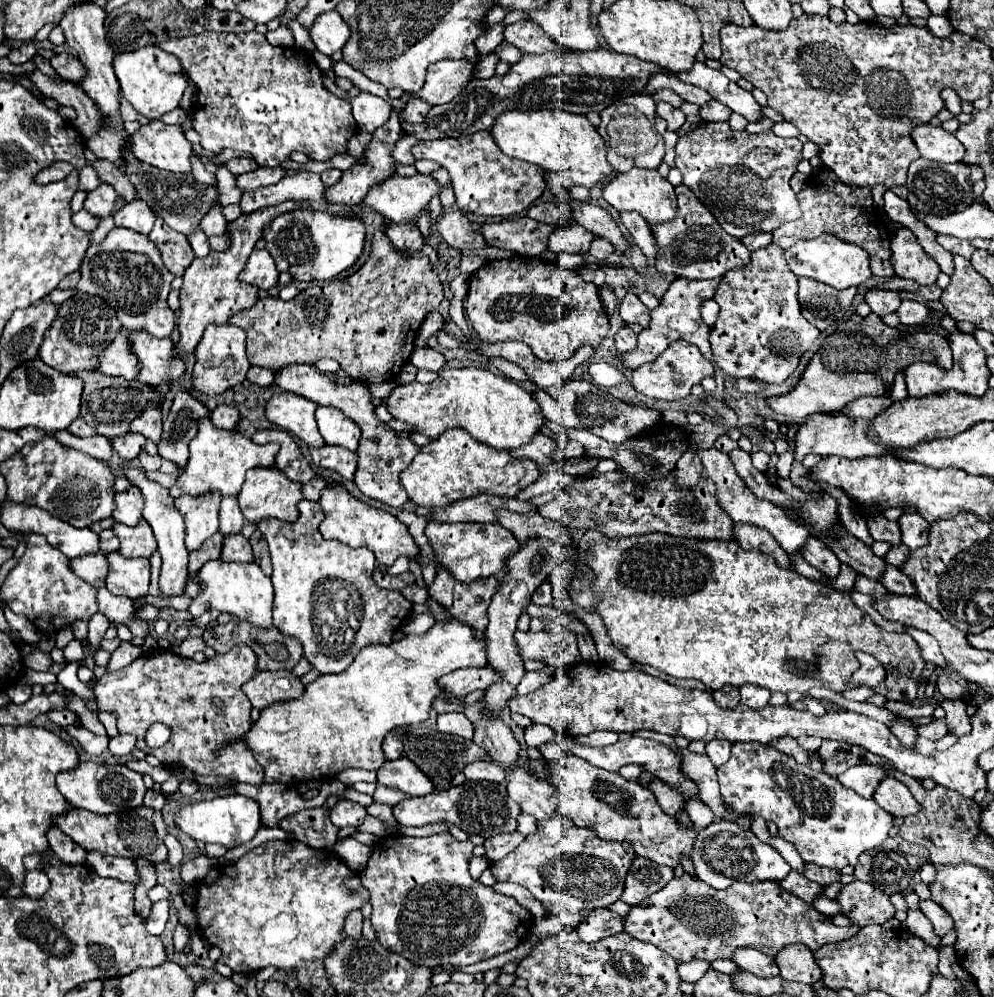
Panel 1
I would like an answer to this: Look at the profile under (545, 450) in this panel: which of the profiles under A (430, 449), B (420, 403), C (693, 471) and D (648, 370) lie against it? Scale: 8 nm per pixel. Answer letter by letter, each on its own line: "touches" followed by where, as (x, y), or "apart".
A: touches (524, 458)
B: touches (526, 443)
C: apart
D: apart

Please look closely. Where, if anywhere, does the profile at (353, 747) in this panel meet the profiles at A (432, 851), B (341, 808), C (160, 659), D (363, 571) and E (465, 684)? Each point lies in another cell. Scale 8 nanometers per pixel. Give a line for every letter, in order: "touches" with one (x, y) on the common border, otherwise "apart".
A: apart
B: apart
C: touches (251, 752)
D: touches (356, 656)
E: touches (453, 672)

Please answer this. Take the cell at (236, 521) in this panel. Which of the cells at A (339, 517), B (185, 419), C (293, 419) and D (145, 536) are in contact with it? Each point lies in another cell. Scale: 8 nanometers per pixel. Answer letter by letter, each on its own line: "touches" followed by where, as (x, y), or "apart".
A: apart
B: apart
C: apart
D: apart

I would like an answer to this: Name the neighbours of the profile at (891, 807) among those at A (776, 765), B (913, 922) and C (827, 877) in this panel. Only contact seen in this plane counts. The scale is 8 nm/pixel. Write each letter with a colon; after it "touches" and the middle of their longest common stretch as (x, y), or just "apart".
A: touches (882, 807)
B: apart
C: apart

